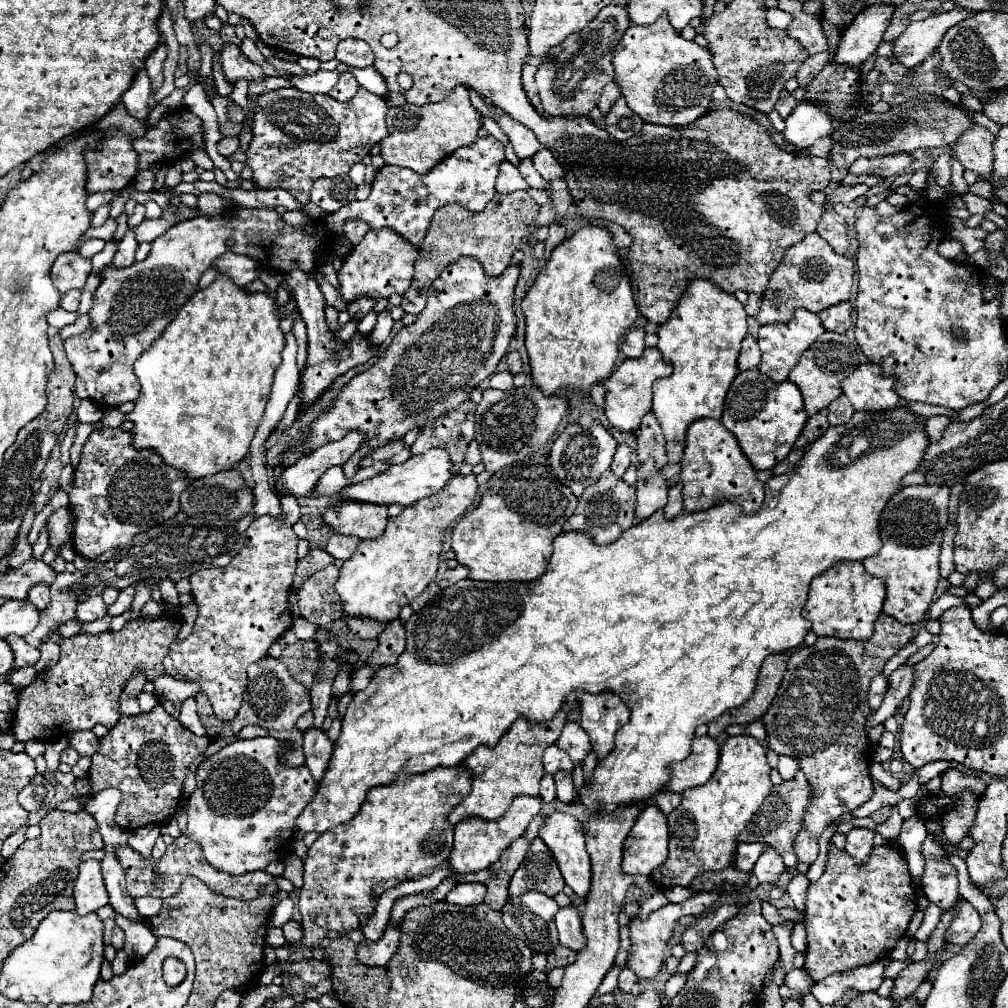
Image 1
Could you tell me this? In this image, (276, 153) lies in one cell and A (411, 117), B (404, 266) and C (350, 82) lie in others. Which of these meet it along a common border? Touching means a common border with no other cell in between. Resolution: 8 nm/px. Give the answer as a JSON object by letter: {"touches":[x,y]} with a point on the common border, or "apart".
{"A":{"touches":[386,126]},"B":"apart","C":{"touches":[346,100]}}

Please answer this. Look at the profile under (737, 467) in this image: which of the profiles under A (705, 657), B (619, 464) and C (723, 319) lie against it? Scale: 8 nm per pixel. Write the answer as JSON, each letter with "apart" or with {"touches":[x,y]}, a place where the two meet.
{"A":{"touches":[732,503]},"B":"apart","C":{"touches":[687,431]}}

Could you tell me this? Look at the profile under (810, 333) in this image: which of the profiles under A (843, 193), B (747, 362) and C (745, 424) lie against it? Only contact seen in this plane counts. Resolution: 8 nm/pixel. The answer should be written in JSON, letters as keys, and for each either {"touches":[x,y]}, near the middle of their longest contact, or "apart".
{"A":"apart","B":{"touches":[759,350]},"C":{"touches":[771,378]}}

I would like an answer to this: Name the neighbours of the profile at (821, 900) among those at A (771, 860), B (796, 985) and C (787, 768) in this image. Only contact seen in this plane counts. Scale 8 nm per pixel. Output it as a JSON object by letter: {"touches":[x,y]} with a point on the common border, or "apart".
{"A":"apart","B":{"touches":[808,974]},"C":"apart"}

